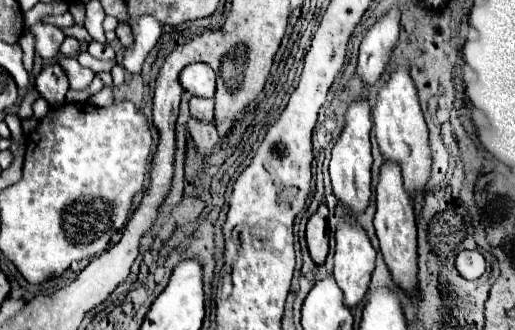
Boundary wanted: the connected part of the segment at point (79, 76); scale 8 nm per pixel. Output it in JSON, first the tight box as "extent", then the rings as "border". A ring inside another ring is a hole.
{"extent":[58,56,96,90],"border":[[[60,56],[58,64],[64,68],[72,90],[86,90],[90,86],[90,82],[94,80],[94,76],[96,76],[92,70],[80,66],[78,60],[70,58],[70,56]]]}

